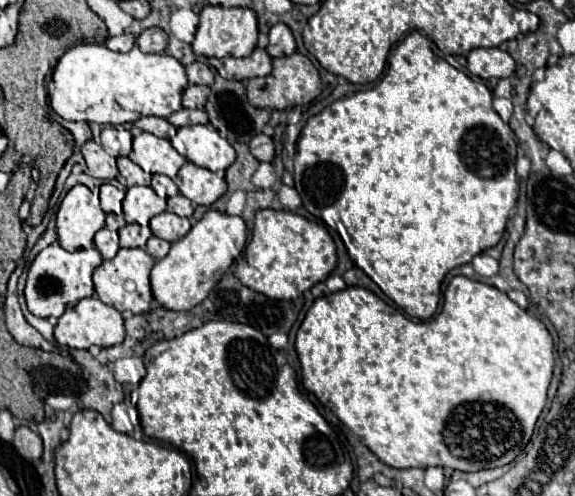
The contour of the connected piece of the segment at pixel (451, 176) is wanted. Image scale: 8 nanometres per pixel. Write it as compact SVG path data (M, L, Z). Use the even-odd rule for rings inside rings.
M411 31L389 57L389 69L373 89L337 99L321 113L311 117L299 135L293 179L295 179L295 189L303 199L303 207L317 219L322 219L329 228L337 231L355 265L363 273L367 273L381 287L381 291L411 317L429 319L437 311L441 299L441 283L445 275L451 269L469 263L475 255L483 253L485 249L495 247L501 241L509 213L517 203L517 189L519 189L515 175L517 145L513 141L511 127L501 121L501 117L493 111L491 103L493 95L483 83L469 79L463 71L457 71L445 59L437 57L431 51L431 43L427 37L423 37L419 31Z

